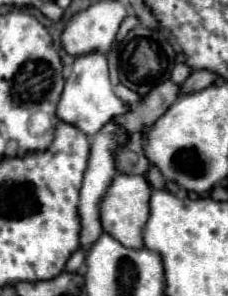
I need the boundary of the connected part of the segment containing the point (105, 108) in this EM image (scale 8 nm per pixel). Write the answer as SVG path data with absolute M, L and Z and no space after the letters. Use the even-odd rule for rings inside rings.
M89 53L75 59L71 75L65 79L65 89L61 93L59 105L57 105L57 117L77 129L81 129L85 135L95 135L101 131L105 123L109 123L115 115L127 113L129 107L113 93L111 81L109 81L109 69L107 69L107 57L103 53Z

